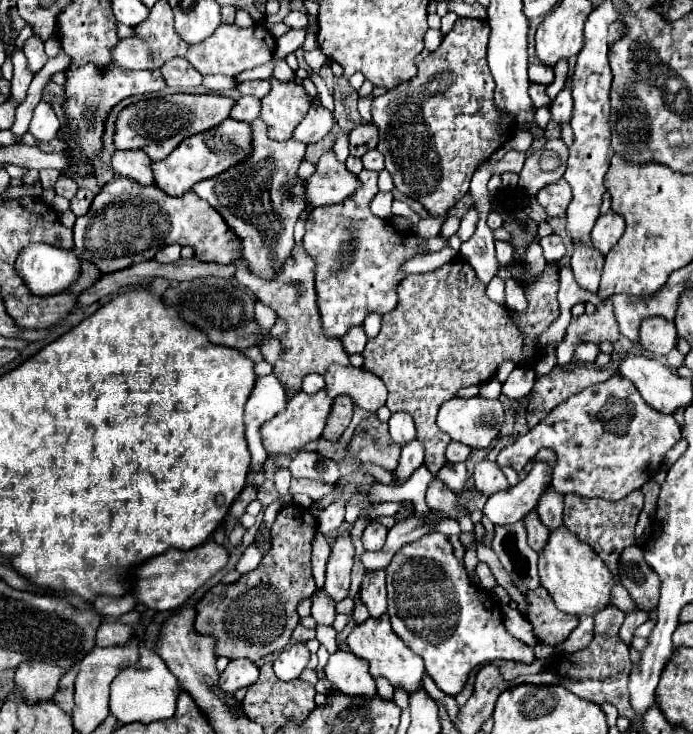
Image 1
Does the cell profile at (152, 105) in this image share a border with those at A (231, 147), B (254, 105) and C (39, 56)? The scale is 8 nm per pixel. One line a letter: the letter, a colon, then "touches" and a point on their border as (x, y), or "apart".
A: touches (189, 136)
B: touches (231, 108)
C: apart

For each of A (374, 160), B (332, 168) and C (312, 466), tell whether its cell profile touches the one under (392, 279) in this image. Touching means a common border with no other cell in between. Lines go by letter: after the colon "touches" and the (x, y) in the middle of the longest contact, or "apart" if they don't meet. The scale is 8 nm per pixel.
A: touches (371, 170)
B: touches (341, 200)
C: apart

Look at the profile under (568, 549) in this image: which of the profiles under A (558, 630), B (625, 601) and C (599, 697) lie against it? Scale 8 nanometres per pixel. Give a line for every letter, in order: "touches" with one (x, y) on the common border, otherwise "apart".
A: touches (554, 602)
B: touches (610, 591)
C: touches (600, 609)

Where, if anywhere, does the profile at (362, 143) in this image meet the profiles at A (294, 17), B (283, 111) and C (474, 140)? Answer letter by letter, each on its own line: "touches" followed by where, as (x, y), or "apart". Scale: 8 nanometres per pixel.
A: apart
B: apart
C: touches (377, 133)

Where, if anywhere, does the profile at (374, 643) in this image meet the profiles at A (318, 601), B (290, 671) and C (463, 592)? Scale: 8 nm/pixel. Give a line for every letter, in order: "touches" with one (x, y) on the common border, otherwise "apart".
A: apart
B: apart
C: touches (404, 642)

